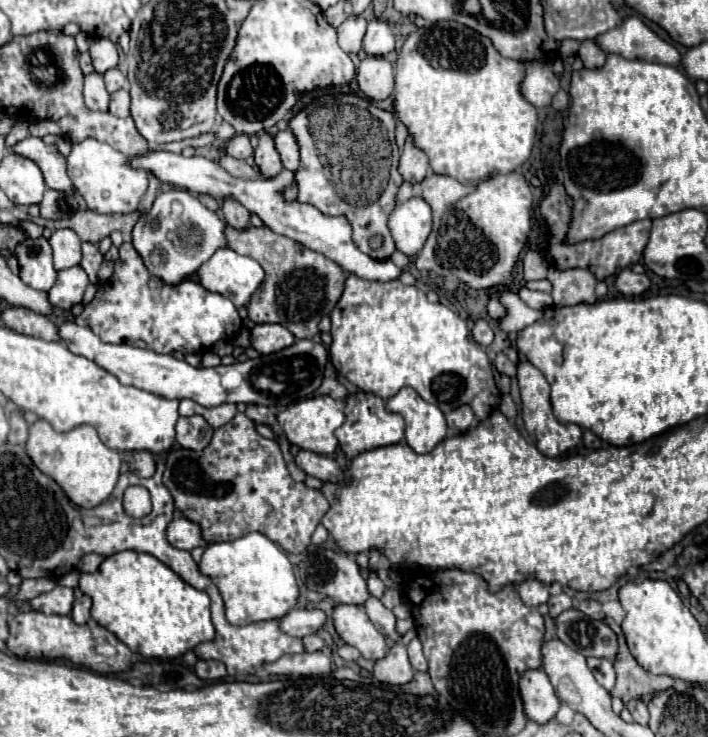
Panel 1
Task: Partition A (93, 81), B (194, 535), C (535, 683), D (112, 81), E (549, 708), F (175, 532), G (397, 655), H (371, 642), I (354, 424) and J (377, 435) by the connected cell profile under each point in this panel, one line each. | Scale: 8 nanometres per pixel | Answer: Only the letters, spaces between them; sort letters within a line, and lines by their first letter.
A
B F
C E
D
G
H
I J

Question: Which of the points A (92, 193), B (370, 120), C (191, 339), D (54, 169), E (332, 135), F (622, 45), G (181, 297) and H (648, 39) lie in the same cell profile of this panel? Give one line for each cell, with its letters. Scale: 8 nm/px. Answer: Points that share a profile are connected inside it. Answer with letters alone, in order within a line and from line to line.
A
B E
C G
D
F H

